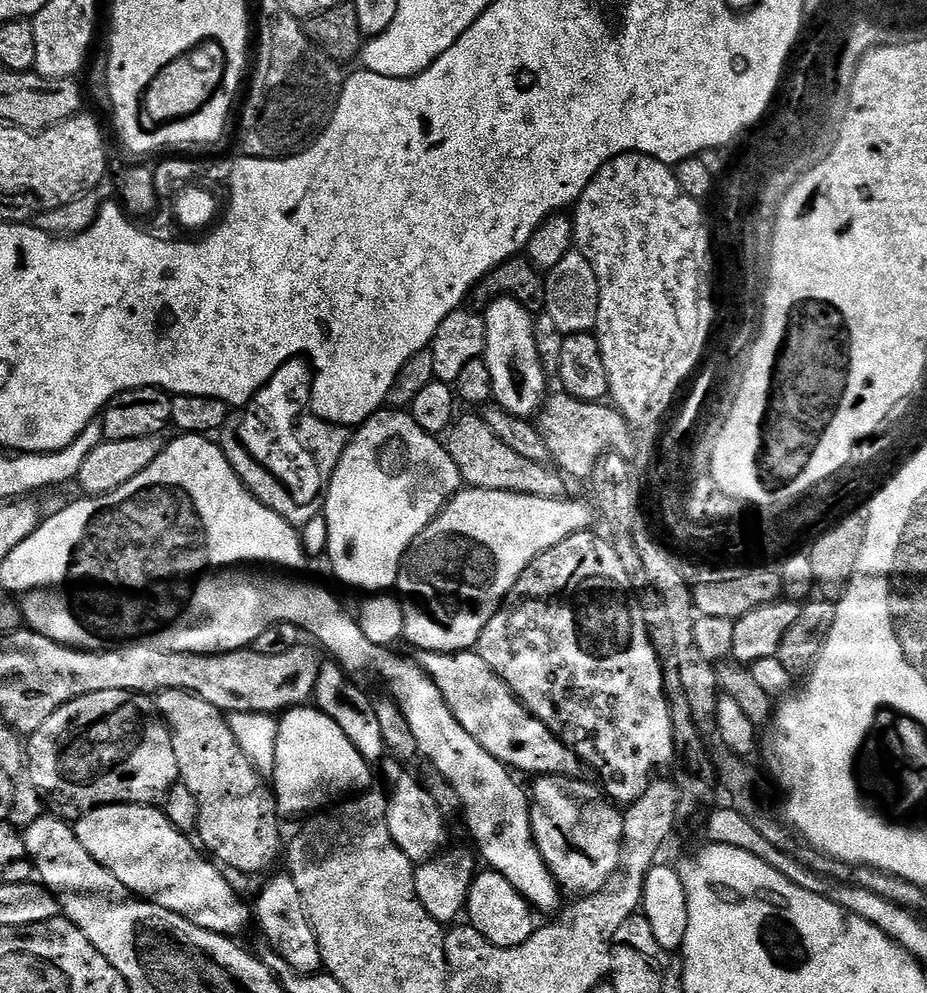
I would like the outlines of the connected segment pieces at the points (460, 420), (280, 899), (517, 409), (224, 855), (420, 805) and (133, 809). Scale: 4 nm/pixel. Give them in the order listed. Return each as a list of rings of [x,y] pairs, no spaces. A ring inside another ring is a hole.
[[[480,414],[457,415],[448,427],[442,443],[450,458],[454,458],[454,466],[458,466],[461,481],[469,488],[521,492],[527,496],[541,496],[551,500],[559,500],[567,493],[564,491],[567,490],[569,481],[563,472],[547,463],[530,462],[517,451],[510,450],[505,442],[495,436]]]
[[[273,875],[268,885],[260,892],[260,897],[254,904],[254,920],[260,923],[268,944],[289,964],[291,971],[296,974],[316,974],[321,971],[320,947],[312,929],[310,918],[302,906],[302,896],[294,886],[291,876]]]
[[[503,295],[483,309],[486,340],[483,361],[492,385],[492,400],[512,416],[532,418],[539,413],[549,391],[549,377],[539,360],[534,316],[511,295]]]
[[[182,690],[159,693],[155,700],[156,708],[161,712],[159,715],[172,735],[174,758],[178,758],[178,770],[180,771],[179,783],[188,788],[190,794],[194,794],[198,802],[196,832],[201,842],[204,843],[205,850],[203,851],[212,852],[211,859],[219,862],[225,869],[233,868],[236,872],[269,871],[268,873],[271,873],[273,871],[271,868],[279,860],[281,863],[282,860],[279,824],[281,821],[278,819],[276,810],[276,797],[273,789],[269,785],[267,788],[260,781],[262,776],[255,765],[248,760],[246,754],[240,752],[239,744],[231,732],[225,713],[219,712],[205,700]]]
[[[400,762],[385,763],[384,776],[388,779],[388,829],[390,838],[396,849],[413,865],[419,866],[431,861],[437,855],[440,843],[444,840],[444,824],[446,818],[439,812],[434,799],[424,788],[419,779],[416,780],[407,772],[405,765]]]
[[[108,804],[105,808],[89,808],[81,816],[84,817],[77,822],[76,828],[74,824],[75,843],[84,848],[90,858],[98,861],[116,879],[121,889],[141,900],[149,900],[151,904],[184,916],[191,924],[216,932],[219,936],[236,938],[239,937],[239,932],[247,930],[248,920],[250,924],[249,905],[247,908],[236,897],[235,890],[224,881],[225,873],[215,863],[209,862],[203,855],[196,856],[188,841],[191,839],[177,831],[159,807],[146,804]]]

